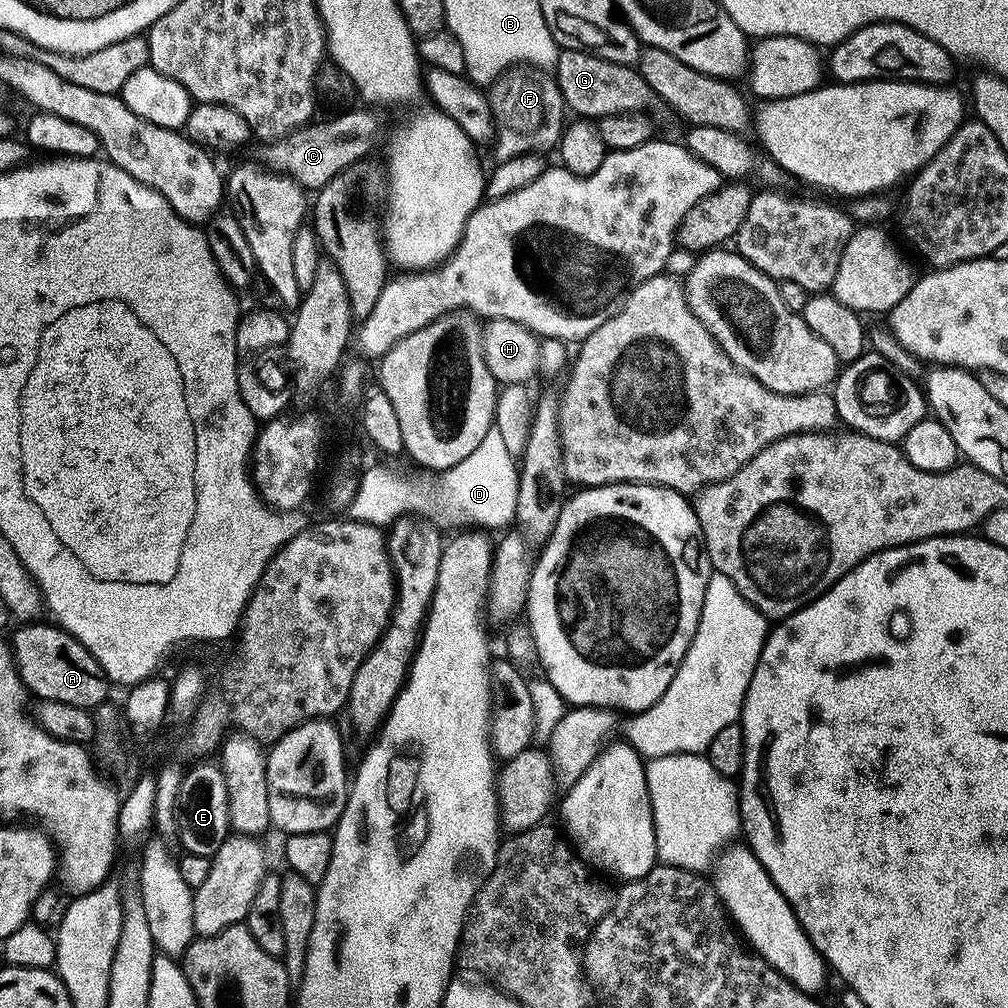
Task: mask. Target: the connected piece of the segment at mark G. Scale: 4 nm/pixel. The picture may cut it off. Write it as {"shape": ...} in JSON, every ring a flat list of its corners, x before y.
{"shape":[[576,48,561,49,559,58,556,59,554,79,563,96,565,107,571,113,573,111,573,115,586,120,630,112,644,114,650,110,660,118,670,114,668,106,658,100,653,88,642,79,639,69,631,65,611,63,591,52,578,51]]}

